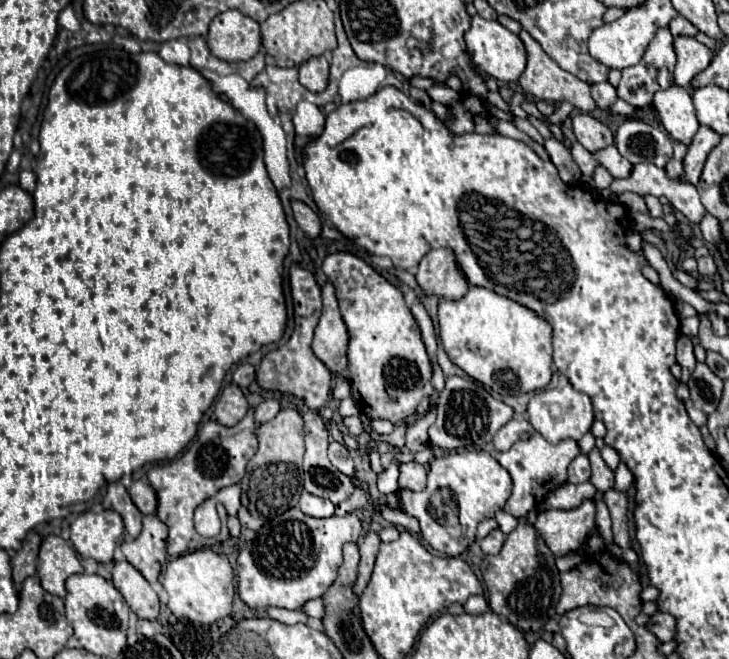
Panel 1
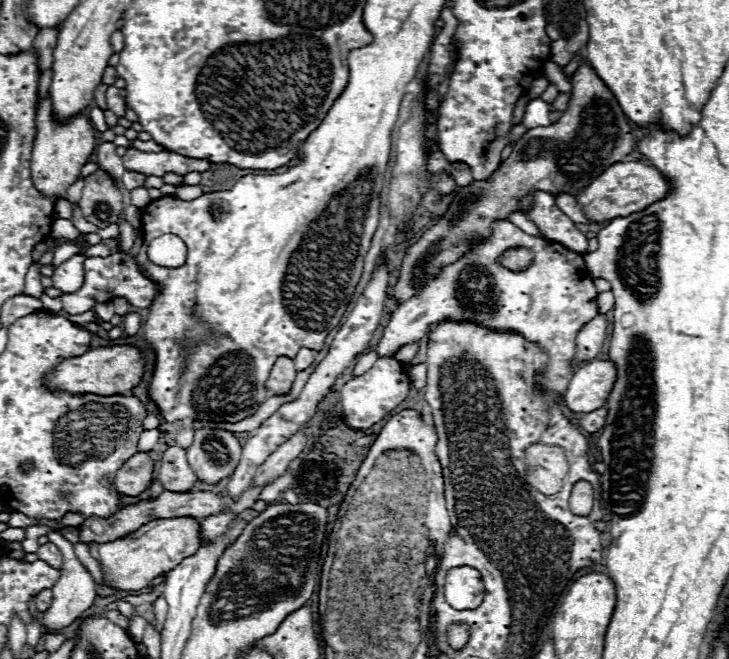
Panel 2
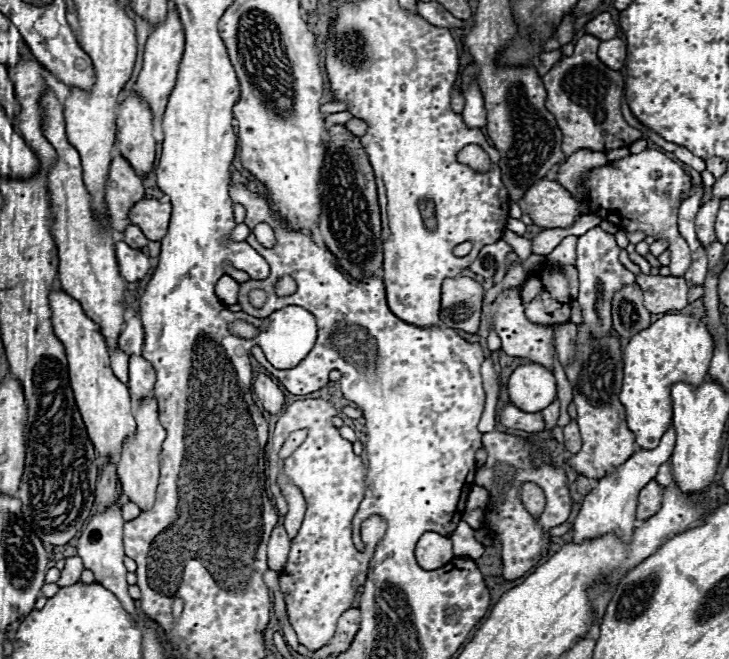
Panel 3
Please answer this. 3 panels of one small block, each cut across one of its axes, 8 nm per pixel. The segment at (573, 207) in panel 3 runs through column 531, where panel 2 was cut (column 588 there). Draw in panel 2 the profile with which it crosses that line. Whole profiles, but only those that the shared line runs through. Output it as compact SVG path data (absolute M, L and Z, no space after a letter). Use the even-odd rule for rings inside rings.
M616 162L614 166L606 168L580 196L576 196L576 200L592 222L606 222L618 216L644 210L646 206L666 198L668 192L670 192L670 182L662 178L662 172L654 170L654 166L642 162Z

